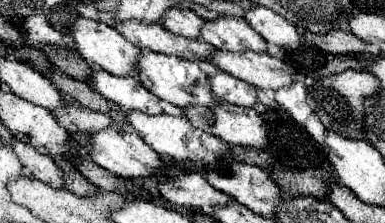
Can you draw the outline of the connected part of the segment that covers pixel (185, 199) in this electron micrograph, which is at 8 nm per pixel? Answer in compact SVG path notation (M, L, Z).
M184 173L172 179L164 179L158 183L158 189L166 201L178 207L214 207L214 205L228 205L234 201L228 193L222 193L208 185L208 181L200 173Z

